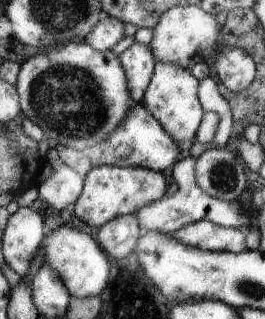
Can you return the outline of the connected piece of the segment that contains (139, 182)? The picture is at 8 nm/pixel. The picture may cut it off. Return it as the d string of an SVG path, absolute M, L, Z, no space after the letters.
M98 166L86 175L83 191L71 209L86 228L92 231L113 219L133 214L136 209L160 199L166 193L166 181L162 172L143 167Z

